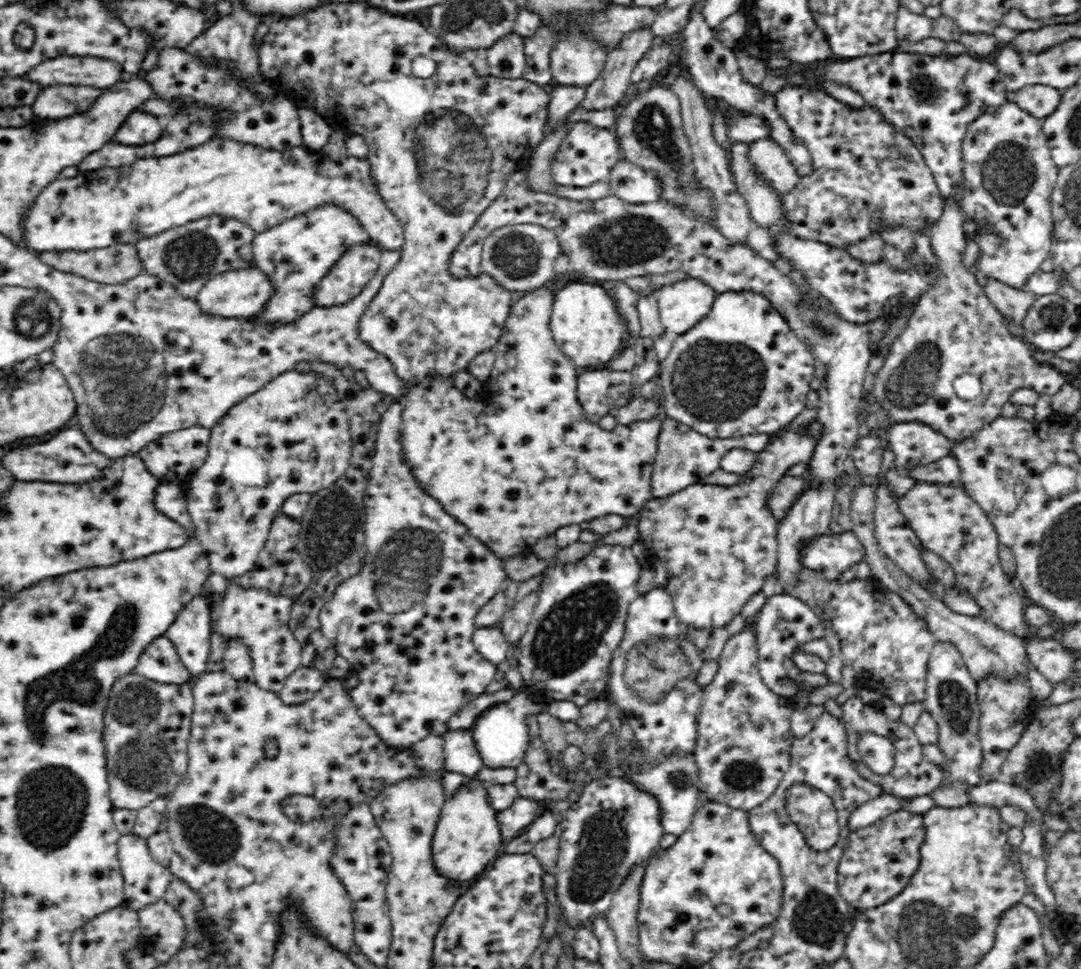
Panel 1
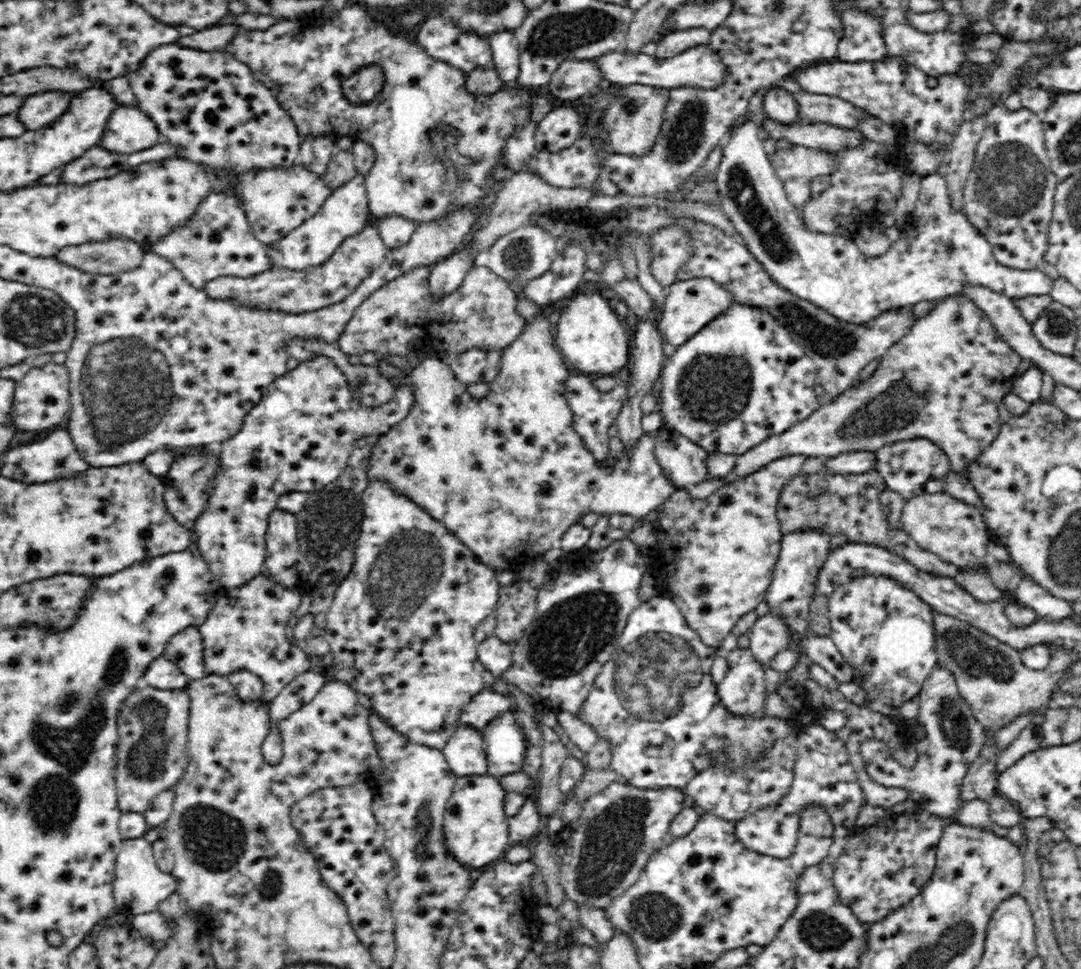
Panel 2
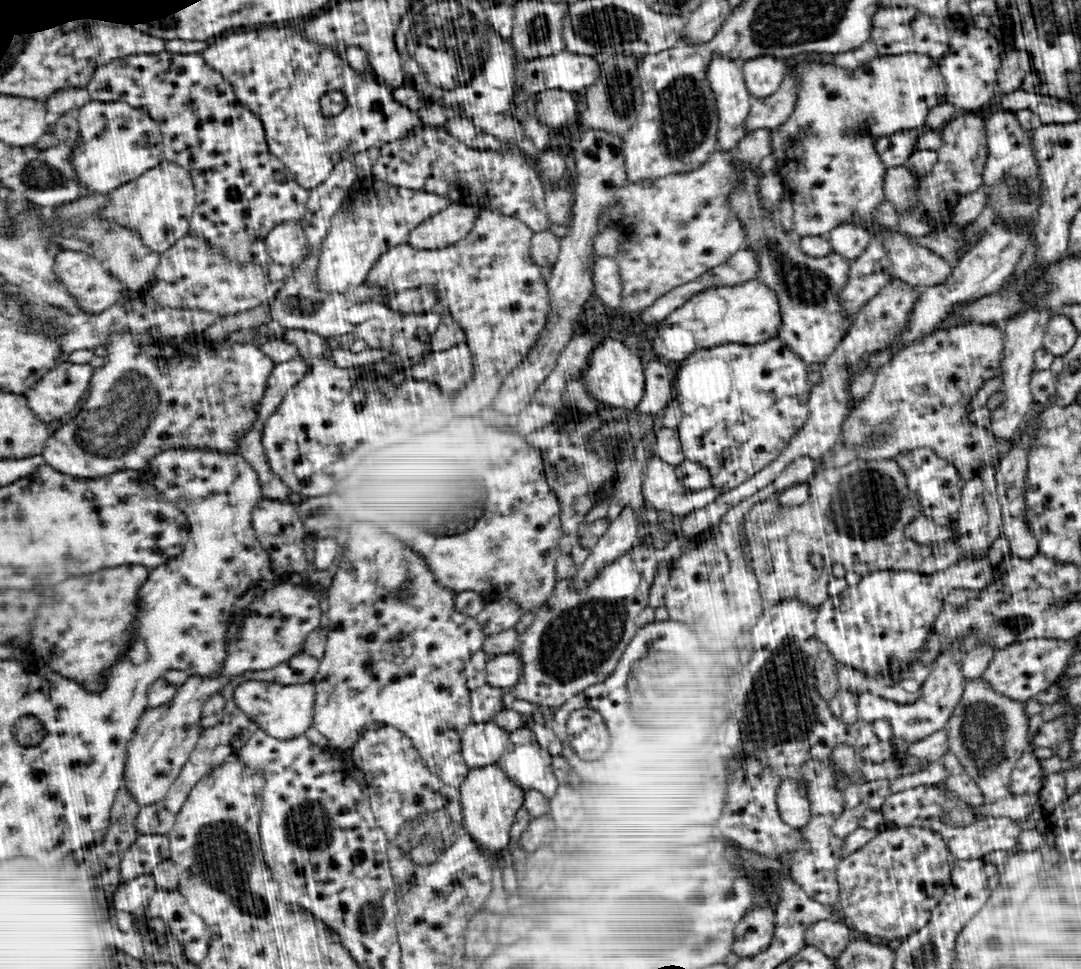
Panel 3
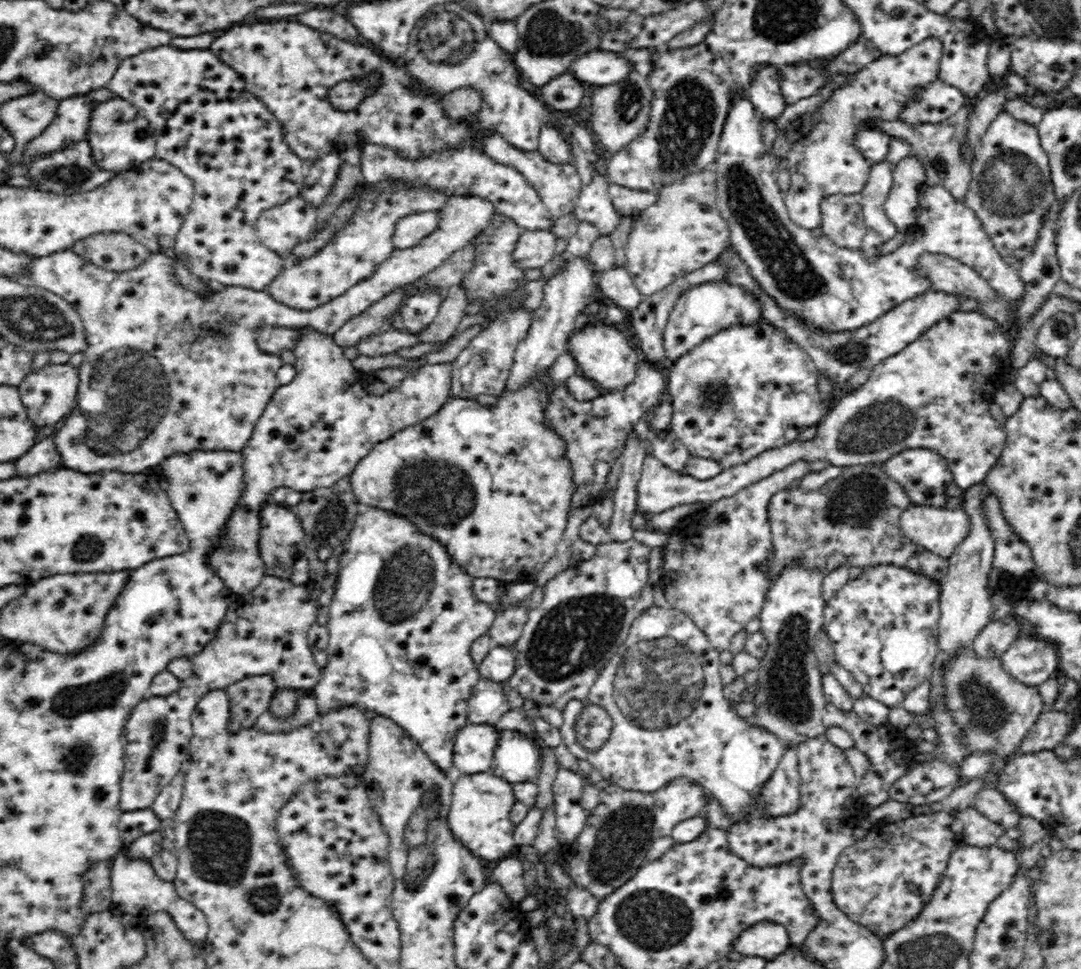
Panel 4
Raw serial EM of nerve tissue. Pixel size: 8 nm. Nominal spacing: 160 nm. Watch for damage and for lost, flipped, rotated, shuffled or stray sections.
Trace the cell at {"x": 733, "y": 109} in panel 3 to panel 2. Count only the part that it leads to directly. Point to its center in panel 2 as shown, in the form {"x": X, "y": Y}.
{"x": 940, "y": 252}

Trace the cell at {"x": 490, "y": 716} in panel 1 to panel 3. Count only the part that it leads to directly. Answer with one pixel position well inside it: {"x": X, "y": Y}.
{"x": 524, "y": 762}

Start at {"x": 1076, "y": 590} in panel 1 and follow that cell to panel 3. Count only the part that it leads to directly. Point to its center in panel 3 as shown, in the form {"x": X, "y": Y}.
{"x": 1080, "y": 503}

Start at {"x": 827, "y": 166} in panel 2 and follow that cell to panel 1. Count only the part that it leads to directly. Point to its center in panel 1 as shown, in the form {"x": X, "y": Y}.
{"x": 767, "y": 158}

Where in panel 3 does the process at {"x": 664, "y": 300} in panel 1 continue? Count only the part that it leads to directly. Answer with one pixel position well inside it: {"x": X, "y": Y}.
{"x": 747, "y": 314}

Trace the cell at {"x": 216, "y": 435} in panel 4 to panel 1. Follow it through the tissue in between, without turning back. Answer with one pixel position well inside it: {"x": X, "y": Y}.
{"x": 125, "y": 395}

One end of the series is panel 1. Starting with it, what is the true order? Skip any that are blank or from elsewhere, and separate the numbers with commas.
1, 2, 4, 3

